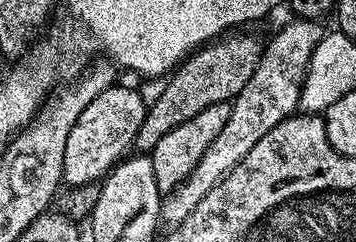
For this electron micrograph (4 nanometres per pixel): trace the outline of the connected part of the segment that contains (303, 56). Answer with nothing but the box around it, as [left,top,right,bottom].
[162,18,325,226]

